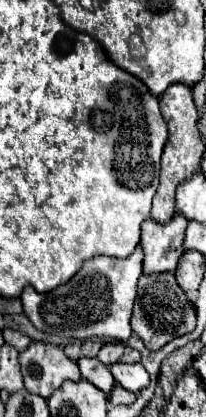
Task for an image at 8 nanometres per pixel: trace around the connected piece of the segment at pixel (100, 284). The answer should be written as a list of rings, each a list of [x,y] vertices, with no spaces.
[[[139,246],[129,258],[113,256],[93,256],[83,262],[81,270],[65,284],[51,292],[39,294],[31,286],[21,292],[21,304],[29,320],[47,334],[57,334],[65,338],[85,340],[91,336],[115,338],[125,342],[131,336],[131,310],[137,294],[137,280],[143,274],[143,250]]]

